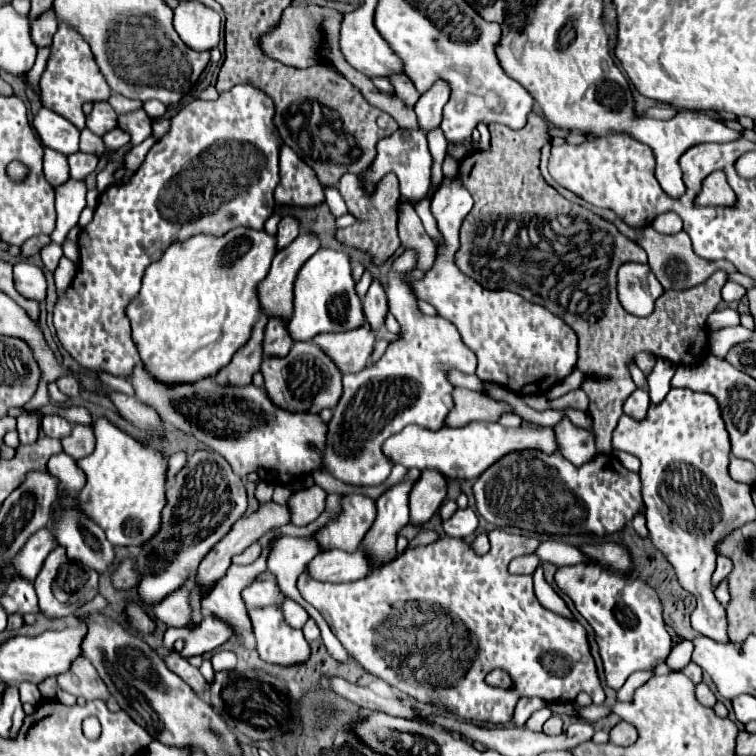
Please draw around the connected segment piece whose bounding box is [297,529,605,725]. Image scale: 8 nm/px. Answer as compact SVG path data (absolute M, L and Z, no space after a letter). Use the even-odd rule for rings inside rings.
M493 529L489 539L491 551L487 555L477 555L467 541L445 535L441 541L437 541L437 545L427 545L425 549L409 549L405 557L397 557L397 561L375 569L369 573L369 577L359 581L323 583L315 581L307 571L303 571L297 587L301 597L323 615L347 653L353 653L369 673L381 677L389 685L401 689L421 703L441 703L449 713L463 721L507 725L513 719L513 709L519 697L541 697L549 703L559 697L575 699L577 693L585 691L595 705L603 705L605 691L597 677L595 661L589 653L587 633L581 623L545 609L535 597L533 575L511 575L507 571L511 559L519 555L531 555L541 541L535 537L513 535L503 529ZM405 603L413 603L413 607L417 607L413 615L417 617L415 623L419 623L411 627L417 639L409 641L409 623L405 623L403 633L397 633L399 643L393 643L393 619L409 619L403 617L407 609L401 605ZM493 669L507 671L511 675L513 687L501 689L487 685L485 675Z

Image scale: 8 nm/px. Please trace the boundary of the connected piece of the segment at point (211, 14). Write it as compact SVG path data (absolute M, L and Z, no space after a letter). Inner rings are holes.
M185 1L177 5L173 23L181 41L195 51L207 51L219 43L221 17L201 1Z

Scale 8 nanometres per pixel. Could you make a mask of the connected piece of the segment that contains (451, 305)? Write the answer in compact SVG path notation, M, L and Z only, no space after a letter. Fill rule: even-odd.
M445 177L431 201L431 211L445 237L445 245L437 251L433 269L417 281L417 297L431 303L441 317L457 325L465 345L477 355L477 375L483 381L497 383L515 393L545 393L553 383L563 381L577 361L577 335L561 319L529 303L517 293L493 293L481 289L473 279L467 279L455 265L453 255L459 245L459 229L473 207L473 197L459 183L459 177Z

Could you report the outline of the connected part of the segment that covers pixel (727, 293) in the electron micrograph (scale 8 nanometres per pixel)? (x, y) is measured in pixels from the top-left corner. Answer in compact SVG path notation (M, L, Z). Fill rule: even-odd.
M727 281L725 283L725 287L723 287L723 301L727 301L727 303L731 303L731 301L741 301L743 297L745 297L745 287L743 285L739 285L739 283L735 283L735 281Z

